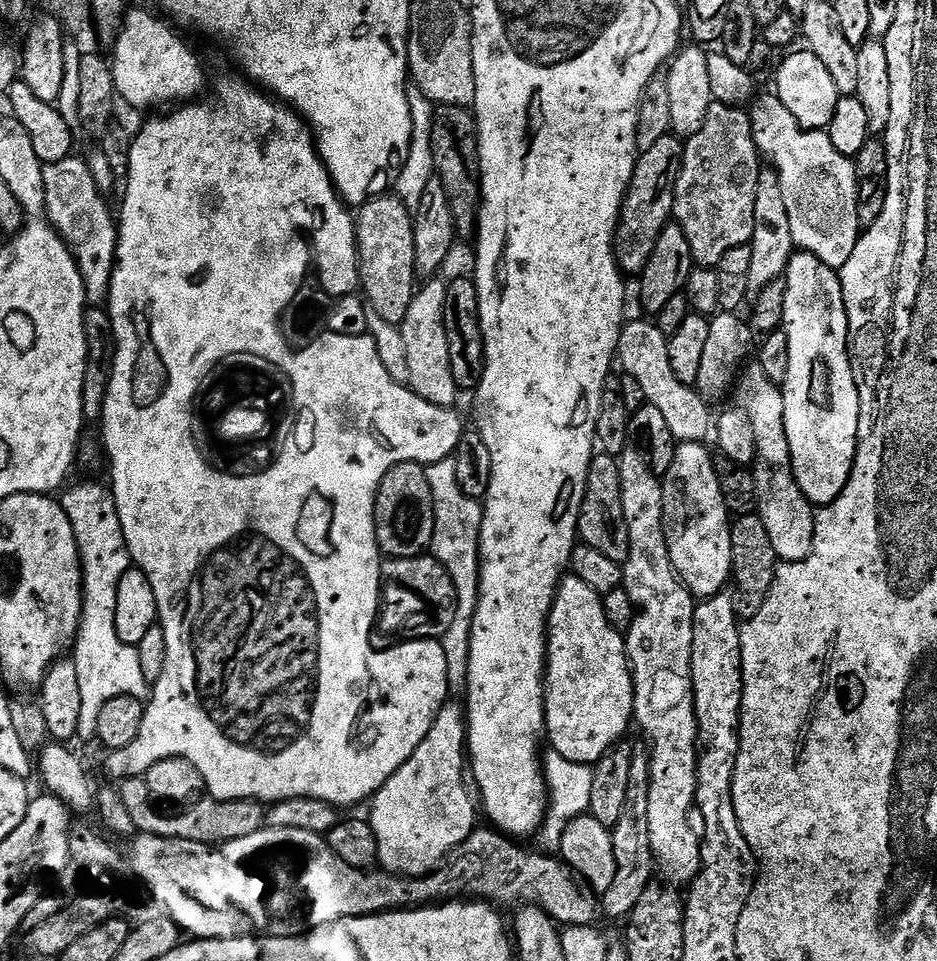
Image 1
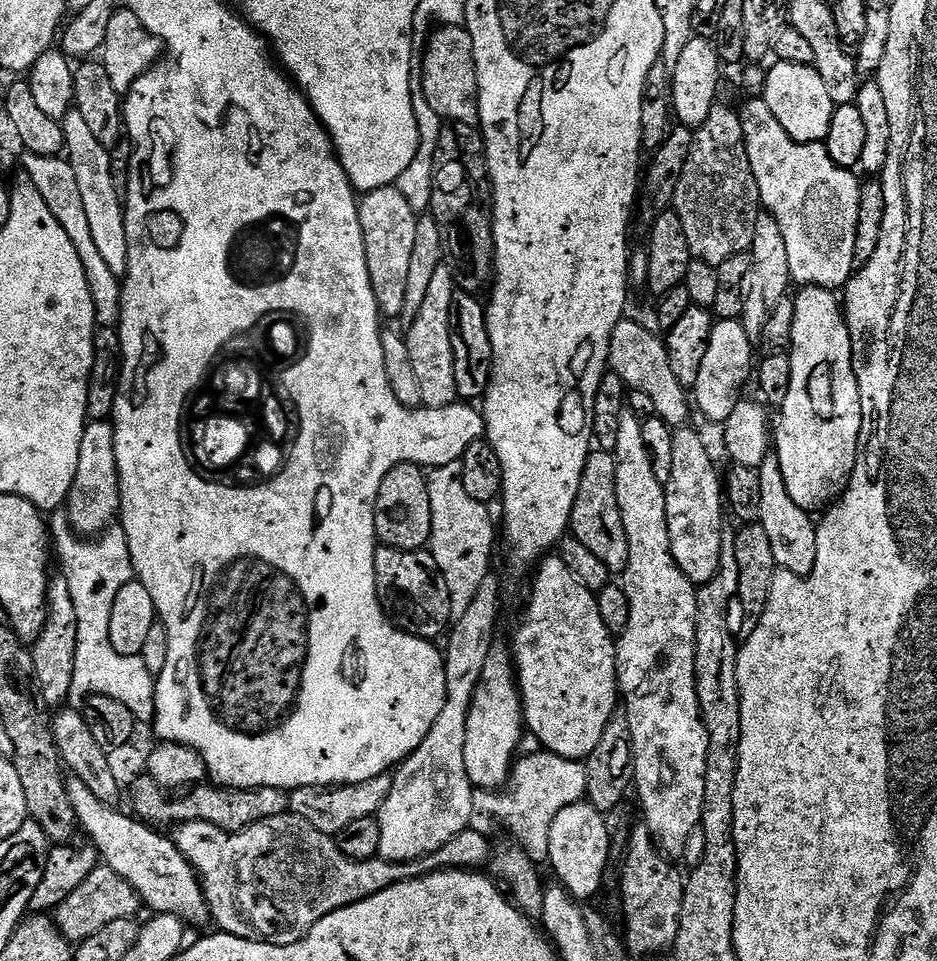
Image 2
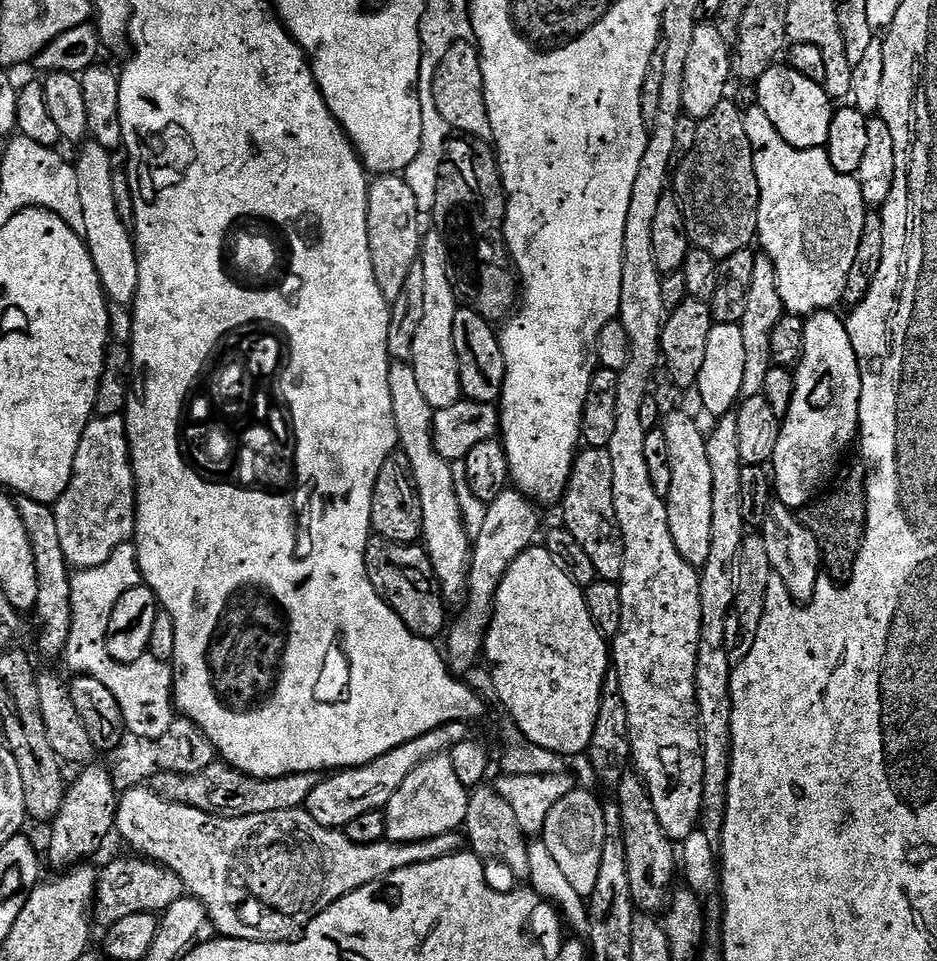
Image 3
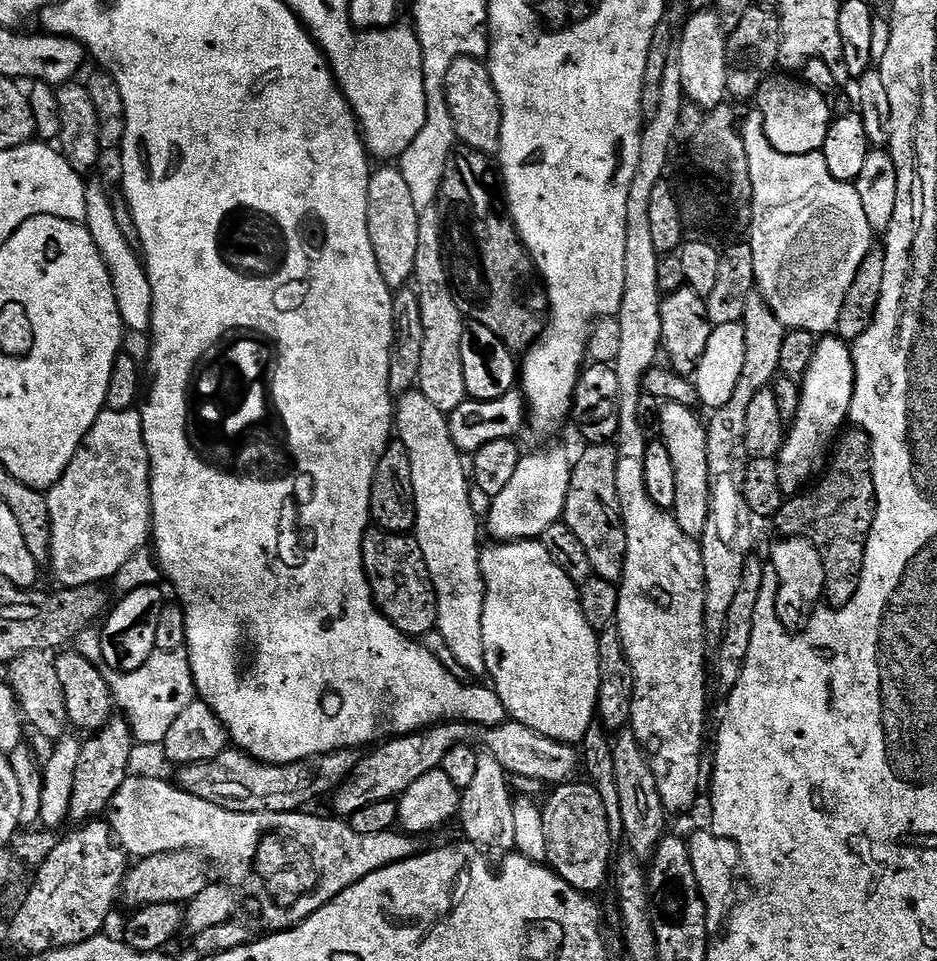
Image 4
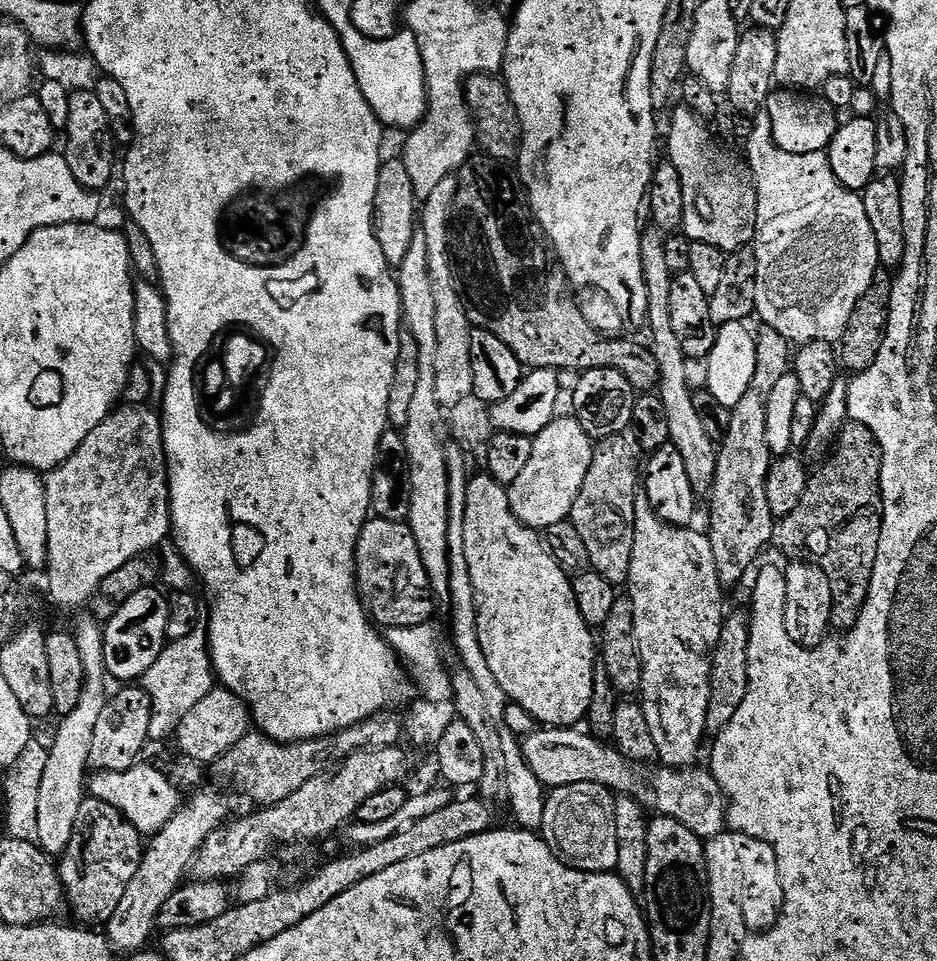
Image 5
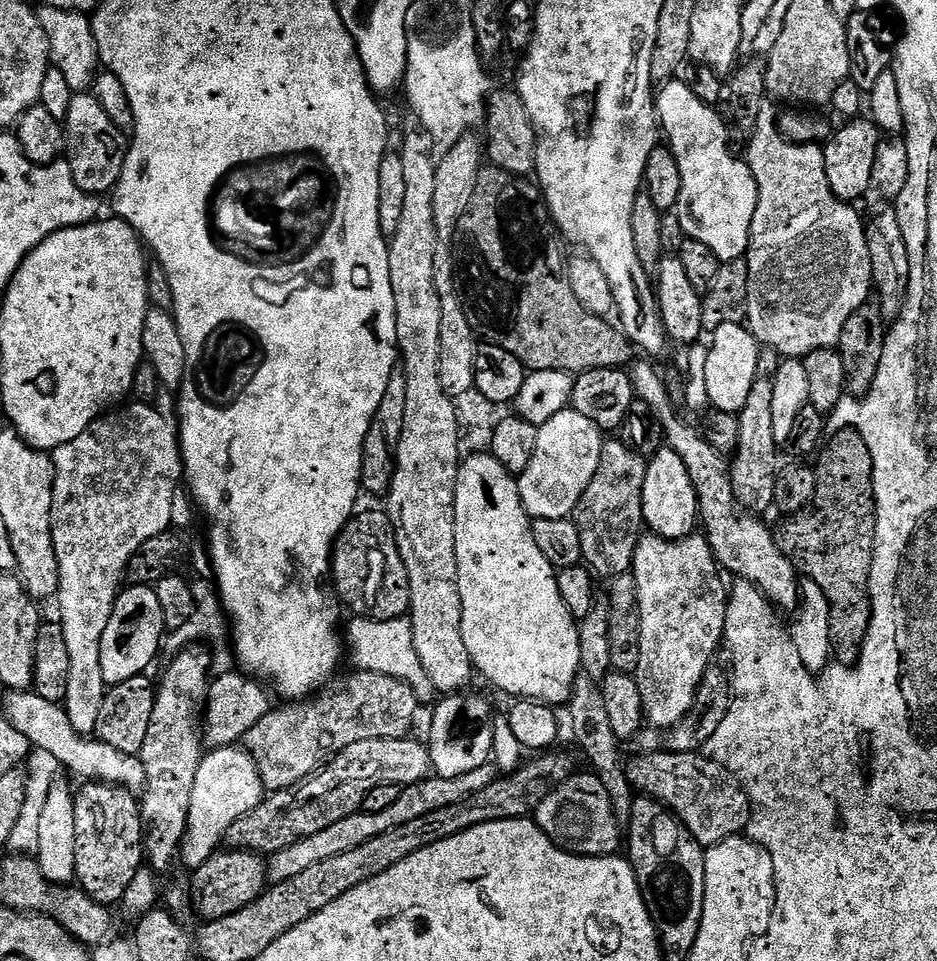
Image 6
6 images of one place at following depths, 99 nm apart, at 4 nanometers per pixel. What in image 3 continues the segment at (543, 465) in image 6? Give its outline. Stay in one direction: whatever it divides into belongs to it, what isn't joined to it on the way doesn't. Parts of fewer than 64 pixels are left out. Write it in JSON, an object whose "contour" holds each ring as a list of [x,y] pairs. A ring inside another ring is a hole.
{"contour":[[[505,490],[488,504],[486,522],[482,522],[482,530],[474,536],[472,566],[468,572],[468,591],[459,609],[460,617],[457,620],[455,617],[446,628],[446,659],[453,673],[471,673],[481,663],[484,656],[484,640],[488,637],[488,627],[492,625],[496,591],[514,558],[518,558],[518,554],[522,554],[527,548],[533,547],[535,540],[532,539],[540,532],[539,510],[541,511],[519,490]]]}

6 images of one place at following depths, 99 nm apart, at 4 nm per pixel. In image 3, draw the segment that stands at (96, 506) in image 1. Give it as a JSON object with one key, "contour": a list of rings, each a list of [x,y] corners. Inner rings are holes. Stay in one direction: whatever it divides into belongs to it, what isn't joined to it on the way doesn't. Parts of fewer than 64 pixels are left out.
{"contour":[[[129,542],[118,546],[102,566],[93,568],[81,568],[72,573],[72,621],[70,622],[70,638],[64,647],[63,659],[76,674],[93,676],[98,678],[118,698],[118,706],[122,706],[122,718],[124,727],[129,733],[138,739],[150,739],[158,741],[166,730],[170,730],[172,721],[177,719],[178,709],[175,703],[168,704],[136,704],[136,676],[140,676],[140,692],[148,696],[159,688],[165,690],[172,687],[172,666],[167,660],[155,660],[146,655],[138,658],[138,662],[123,664],[114,658],[110,658],[108,649],[108,627],[110,626],[110,614],[114,614],[114,606],[118,606],[118,598],[126,590],[134,590],[141,587],[142,575],[138,550],[135,543]]]}

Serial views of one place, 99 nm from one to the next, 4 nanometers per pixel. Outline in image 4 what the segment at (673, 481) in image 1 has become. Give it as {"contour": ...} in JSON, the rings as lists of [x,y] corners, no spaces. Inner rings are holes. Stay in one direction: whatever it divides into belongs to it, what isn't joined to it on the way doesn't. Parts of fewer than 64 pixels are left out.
{"contour":[[[668,402],[661,407],[658,421],[658,436],[664,441],[666,450],[670,450],[670,458],[674,458],[675,478],[678,481],[678,495],[674,498],[671,511],[682,531],[693,538],[699,538],[706,530],[706,522],[710,518],[712,493],[710,462],[706,458],[708,429],[705,421],[700,421],[696,414],[691,408]]]}

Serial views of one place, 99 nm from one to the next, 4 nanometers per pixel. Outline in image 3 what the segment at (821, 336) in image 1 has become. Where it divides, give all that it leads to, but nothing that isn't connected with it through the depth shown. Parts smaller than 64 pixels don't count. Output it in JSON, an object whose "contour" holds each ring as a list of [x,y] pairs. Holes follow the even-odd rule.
{"contour":[[[832,310],[814,312],[804,322],[806,338],[804,352],[800,355],[800,363],[795,369],[794,402],[790,402],[790,410],[782,417],[778,446],[774,446],[774,454],[770,461],[775,495],[779,503],[781,500],[784,503],[783,507],[788,510],[797,510],[796,508],[800,507],[803,509],[812,503],[817,493],[833,479],[834,473],[841,467],[840,459],[843,458],[844,451],[851,444],[853,446],[860,430],[860,395],[862,394],[860,367],[848,333],[848,325],[843,319],[839,320],[836,314]]]}

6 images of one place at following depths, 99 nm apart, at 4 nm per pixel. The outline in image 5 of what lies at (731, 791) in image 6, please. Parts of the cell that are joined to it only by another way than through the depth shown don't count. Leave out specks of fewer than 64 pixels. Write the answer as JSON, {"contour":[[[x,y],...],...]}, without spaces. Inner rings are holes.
{"contour":[[[540,726],[523,737],[522,747],[526,762],[530,770],[534,770],[534,778],[538,778],[538,782],[542,782],[545,789],[574,786],[574,782],[594,782],[613,794],[634,797],[645,810],[653,808],[653,813],[682,822],[682,826],[686,826],[686,830],[690,830],[695,836],[711,838],[725,831],[726,801],[707,767],[643,768],[627,760],[614,746],[609,746],[587,731],[579,732],[580,730],[576,726]]]}

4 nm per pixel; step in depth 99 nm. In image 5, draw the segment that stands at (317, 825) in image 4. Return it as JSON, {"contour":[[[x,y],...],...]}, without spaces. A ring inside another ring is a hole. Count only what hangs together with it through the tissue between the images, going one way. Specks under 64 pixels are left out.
{"contour":[[[137,762],[125,772],[98,772],[87,781],[86,788],[91,799],[114,806],[114,810],[118,810],[140,831],[141,837],[151,838],[164,829],[166,822],[170,822],[172,815],[182,807],[181,789],[175,784],[176,789],[158,769],[151,763]]]}

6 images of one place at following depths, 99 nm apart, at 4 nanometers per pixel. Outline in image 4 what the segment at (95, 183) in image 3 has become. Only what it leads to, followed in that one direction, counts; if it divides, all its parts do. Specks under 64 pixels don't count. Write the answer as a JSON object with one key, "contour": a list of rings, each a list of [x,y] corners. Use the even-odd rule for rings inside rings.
{"contour":[[[89,183],[86,187],[86,226],[90,230],[106,266],[110,270],[110,278],[114,282],[114,292],[118,298],[118,306],[125,329],[129,332],[148,332],[152,326],[152,303],[154,294],[150,290],[148,269],[139,251],[132,249],[129,233],[118,226],[118,218],[114,218],[112,196],[100,184]]]}

